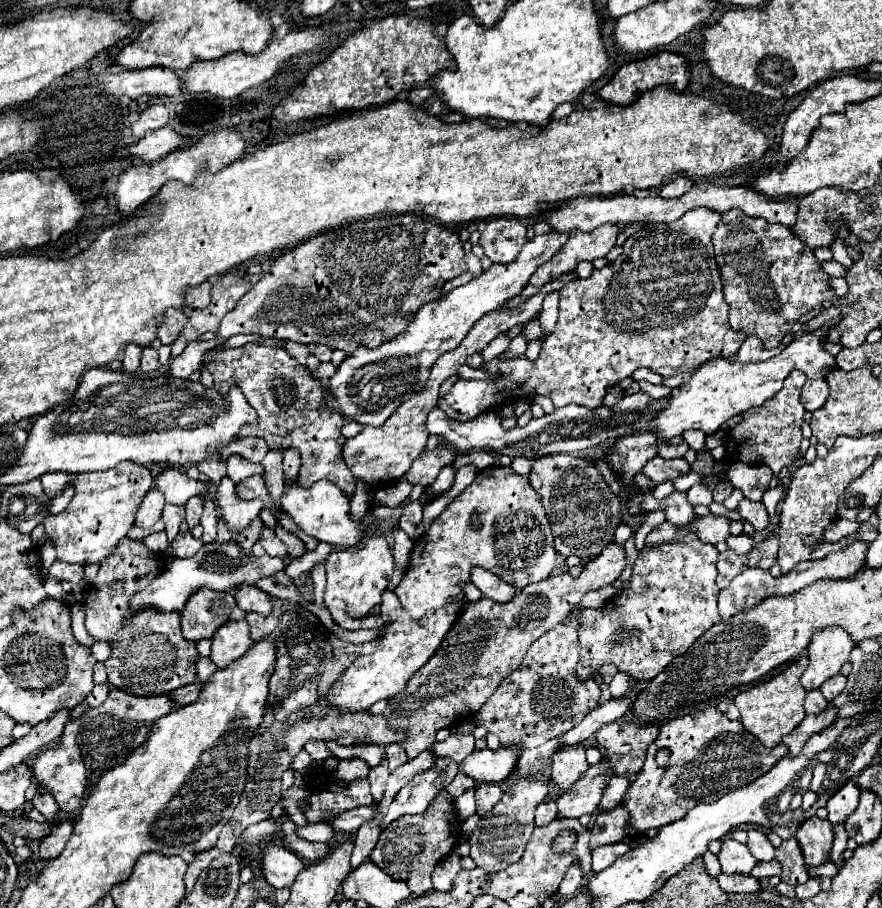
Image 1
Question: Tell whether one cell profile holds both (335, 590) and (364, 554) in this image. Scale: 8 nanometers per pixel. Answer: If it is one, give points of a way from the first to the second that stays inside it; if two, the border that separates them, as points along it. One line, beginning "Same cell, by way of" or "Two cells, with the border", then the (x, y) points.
Same cell, by way of (332, 579), (362, 567)

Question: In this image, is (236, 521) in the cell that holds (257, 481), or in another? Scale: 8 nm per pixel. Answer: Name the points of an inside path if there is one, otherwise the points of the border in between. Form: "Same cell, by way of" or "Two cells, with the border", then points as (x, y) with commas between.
Two cells, with the border (235, 483), (235, 493), (239, 499), (247, 501), (262, 499), (263, 507)

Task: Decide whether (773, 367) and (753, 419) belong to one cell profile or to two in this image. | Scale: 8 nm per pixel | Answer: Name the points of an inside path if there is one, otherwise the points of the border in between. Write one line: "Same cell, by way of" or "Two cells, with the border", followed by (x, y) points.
Two cells, with the border (742, 413), (755, 407), (763, 406), (770, 398), (773, 398), (783, 388), (783, 383), (793, 371), (803, 372), (807, 379)

